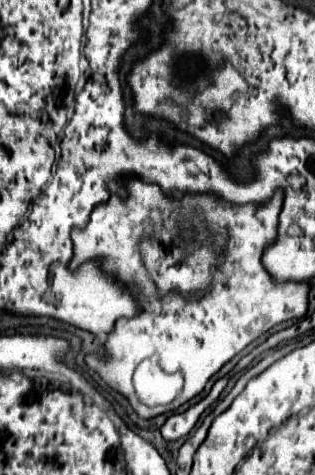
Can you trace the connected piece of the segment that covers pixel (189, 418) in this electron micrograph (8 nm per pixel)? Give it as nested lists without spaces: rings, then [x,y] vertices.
[[[227,376],[221,378],[221,380],[217,380],[217,382],[213,384],[211,392],[209,392],[201,402],[189,406],[189,408],[187,408],[185,412],[181,412],[181,414],[169,416],[169,418],[165,420],[165,424],[161,426],[163,438],[165,438],[165,440],[179,440],[179,438],[187,436],[187,434],[193,430],[193,426],[197,424],[199,416],[201,416],[217,398],[219,398],[219,394],[221,394],[223,388],[227,386],[227,380],[229,380]]]

